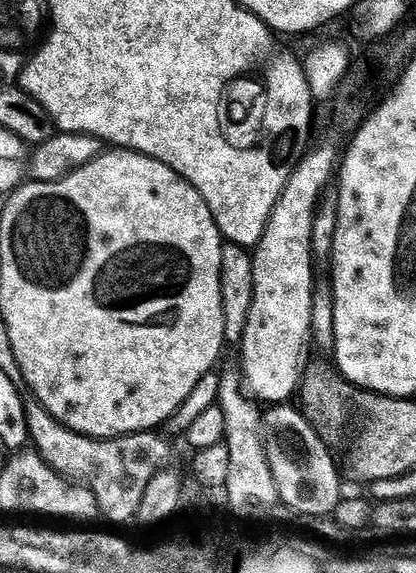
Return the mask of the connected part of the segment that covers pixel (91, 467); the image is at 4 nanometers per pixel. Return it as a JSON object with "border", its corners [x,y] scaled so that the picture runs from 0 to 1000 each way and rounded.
{"border":[[[75,689],[60,693],[72,775],[101,805],[139,829],[207,852],[231,869],[243,906],[274,914],[303,914],[332,897],[332,885],[370,829],[401,815],[409,775],[377,752],[320,754],[267,768],[226,768],[154,743],[115,723],[99,702]]]}

